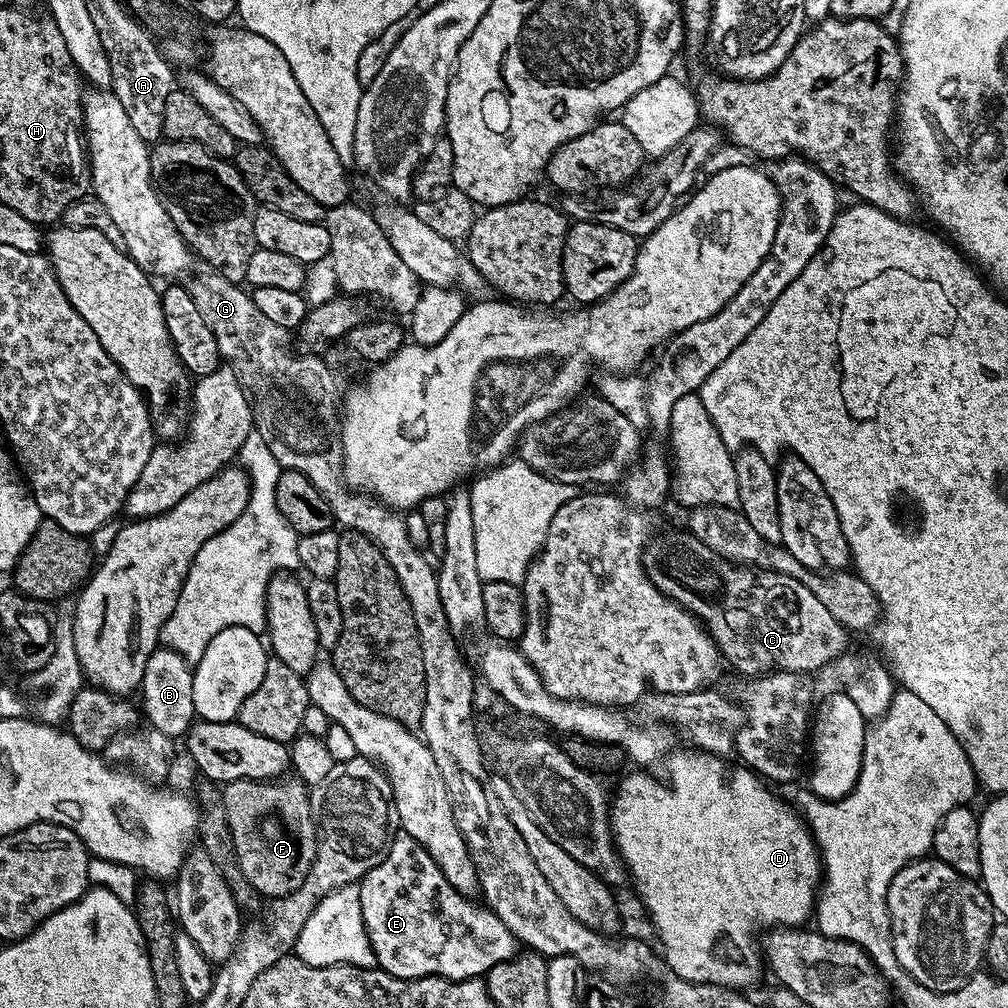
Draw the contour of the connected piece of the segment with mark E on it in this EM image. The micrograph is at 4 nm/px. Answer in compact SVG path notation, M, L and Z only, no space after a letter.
M400 834L392 841L392 845L388 851L384 853L382 862L378 862L378 866L374 866L366 873L364 879L359 881L360 901L362 902L362 920L366 926L366 932L370 938L370 944L376 955L376 962L381 972L388 972L394 978L402 978L403 980L417 980L423 976L441 976L447 980L471 980L473 978L483 977L494 966L498 966L502 962L511 960L518 952L518 941L514 934L510 932L499 921L498 917L487 906L472 904L469 897L464 896L458 890L454 890L454 886L450 886L450 882L446 882L446 878L442 874L442 870L438 870L438 866L434 862L434 858L430 858L430 854L422 847L414 838Z

